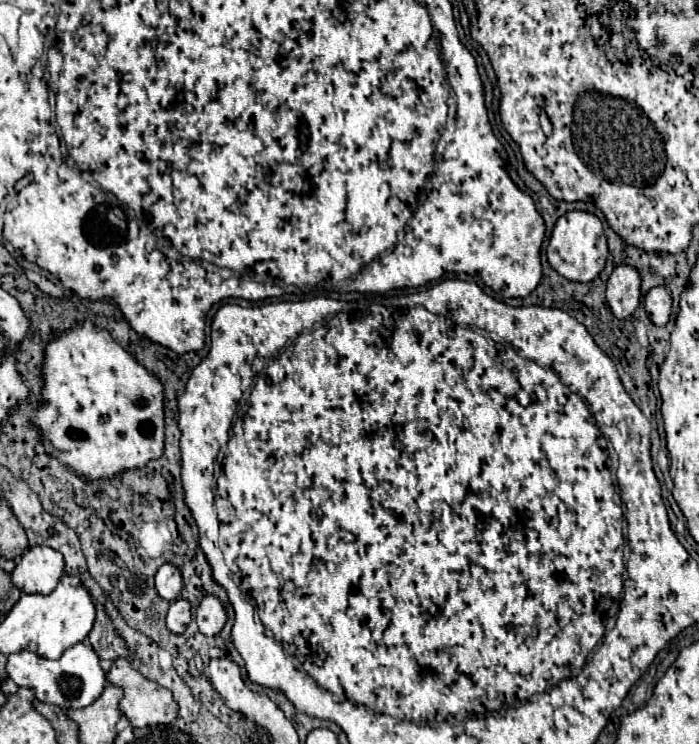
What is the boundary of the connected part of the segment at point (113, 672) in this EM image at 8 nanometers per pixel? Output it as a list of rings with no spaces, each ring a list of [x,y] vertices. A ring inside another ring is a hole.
[[[115,659],[111,669],[105,673],[107,681],[115,687],[123,689],[123,697],[119,701],[119,711],[129,719],[133,727],[153,727],[153,725],[169,725],[177,717],[177,703],[165,687],[157,685],[155,681],[149,681],[141,675],[127,659]]]

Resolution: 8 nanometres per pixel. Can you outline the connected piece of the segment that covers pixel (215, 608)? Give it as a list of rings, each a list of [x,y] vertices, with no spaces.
[[[207,595],[197,607],[197,627],[203,635],[217,635],[227,621],[221,601],[213,595]]]

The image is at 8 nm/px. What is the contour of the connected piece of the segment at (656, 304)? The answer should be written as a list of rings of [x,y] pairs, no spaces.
[[[653,287],[653,291],[649,291],[645,295],[645,311],[655,325],[665,327],[669,317],[671,317],[671,295],[669,295],[669,291],[665,287]]]

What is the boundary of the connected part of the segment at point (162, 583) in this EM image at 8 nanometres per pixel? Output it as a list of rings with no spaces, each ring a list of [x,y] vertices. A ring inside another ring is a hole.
[[[171,563],[161,565],[157,575],[155,575],[155,591],[157,591],[157,595],[161,599],[175,601],[181,589],[183,589],[181,571],[175,565],[171,565]]]

